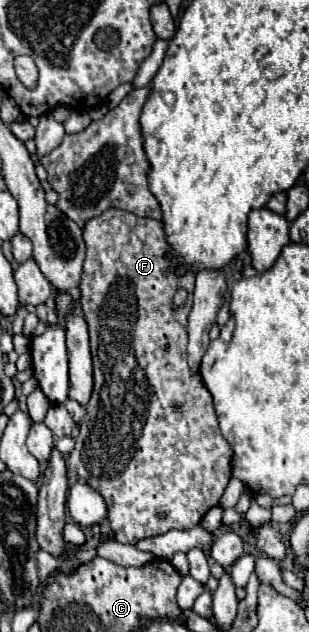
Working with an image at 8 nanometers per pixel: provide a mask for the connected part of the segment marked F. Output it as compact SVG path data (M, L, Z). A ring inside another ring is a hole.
M105 210L101 216L91 218L83 228L83 240L87 246L87 256L83 262L83 276L79 282L81 298L79 306L85 316L85 322L89 326L89 342L91 342L91 356L93 356L93 374L95 374L95 388L91 394L91 400L87 404L85 418L79 426L79 436L75 442L75 450L67 458L67 472L69 476L89 484L95 488L107 502L107 518L111 522L111 530L115 534L115 540L121 544L135 544L141 538L159 536L169 530L189 530L201 522L205 512L219 504L229 480L231 480L231 460L233 460L233 448L229 448L229 442L221 436L217 414L213 408L213 396L209 396L209 390L205 388L201 376L193 372L187 364L187 318L189 308L193 306L193 288L195 288L195 272L187 264L175 264L171 260L171 246L165 236L165 228L161 222L153 218L139 218L125 210ZM177 288L185 288L189 292L185 304L181 308L173 308L173 296Z

